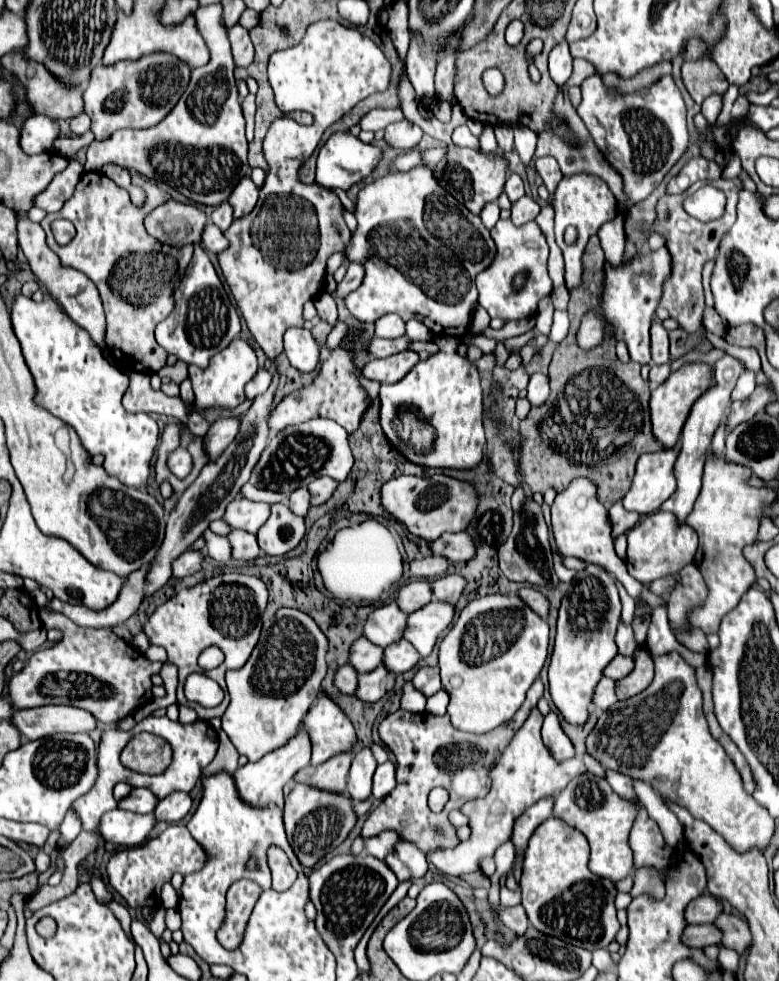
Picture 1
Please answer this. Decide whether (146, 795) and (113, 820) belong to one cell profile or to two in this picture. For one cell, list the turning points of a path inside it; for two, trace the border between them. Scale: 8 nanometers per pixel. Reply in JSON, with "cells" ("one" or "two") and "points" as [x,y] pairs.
{"cells":"two","points":[[118,808],[127,809],[131,812],[139,813],[142,815],[150,814],[153,812]]}

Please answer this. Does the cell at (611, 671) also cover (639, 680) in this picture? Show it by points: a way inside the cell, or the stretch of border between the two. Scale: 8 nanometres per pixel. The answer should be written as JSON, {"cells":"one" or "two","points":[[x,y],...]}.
{"cells":"two","points":[[616,681],[619,681],[620,679],[627,677],[630,673],[633,673],[635,667],[635,661],[633,656]]}

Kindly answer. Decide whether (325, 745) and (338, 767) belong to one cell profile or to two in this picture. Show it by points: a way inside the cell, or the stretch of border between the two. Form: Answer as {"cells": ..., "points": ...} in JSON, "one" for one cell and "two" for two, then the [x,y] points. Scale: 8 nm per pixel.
{"cells":"two","points":[[309,766],[321,765],[322,763],[324,763],[324,761],[327,761],[328,759],[330,759],[330,757],[333,757],[338,753],[353,753]]}

